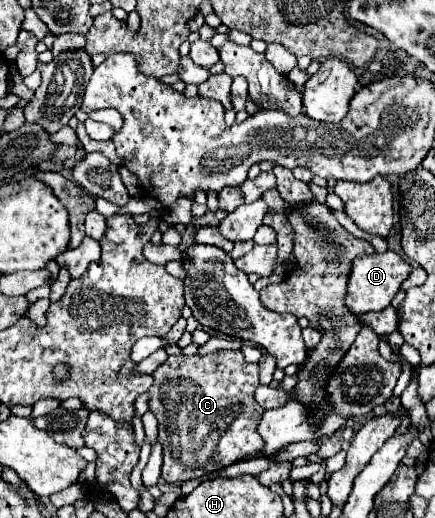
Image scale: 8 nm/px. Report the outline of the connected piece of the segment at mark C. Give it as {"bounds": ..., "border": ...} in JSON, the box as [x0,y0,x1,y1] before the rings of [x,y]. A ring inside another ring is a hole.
{"bounds":[150,351,264,483],"border":[[[214,351],[210,355],[172,355],[154,373],[150,387],[150,411],[160,423],[160,439],[164,443],[162,479],[166,483],[182,483],[188,479],[200,479],[212,471],[220,471],[232,463],[256,459],[264,451],[264,441],[258,435],[258,425],[264,409],[256,405],[254,391],[260,385],[258,365],[246,363],[240,351]]]}

